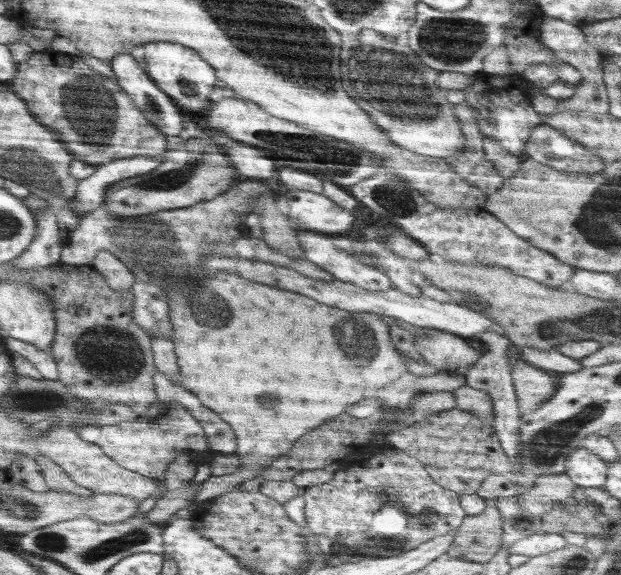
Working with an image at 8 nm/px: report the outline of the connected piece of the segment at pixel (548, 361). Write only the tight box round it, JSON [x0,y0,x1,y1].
[520,347,583,373]

